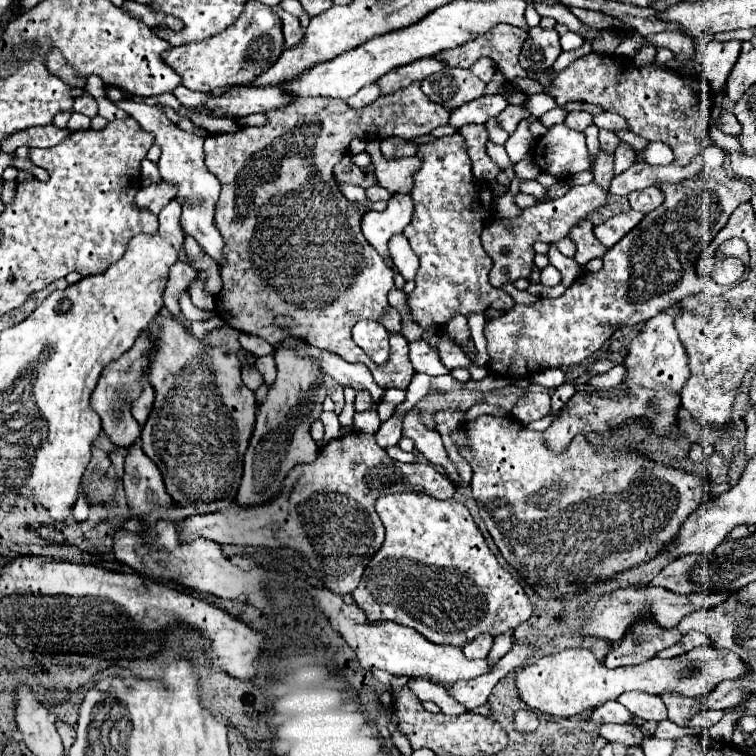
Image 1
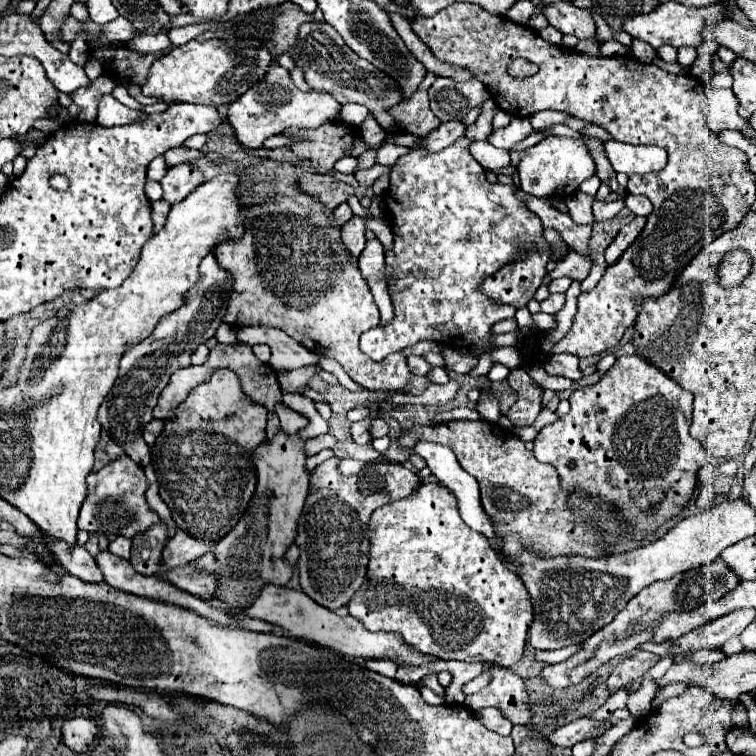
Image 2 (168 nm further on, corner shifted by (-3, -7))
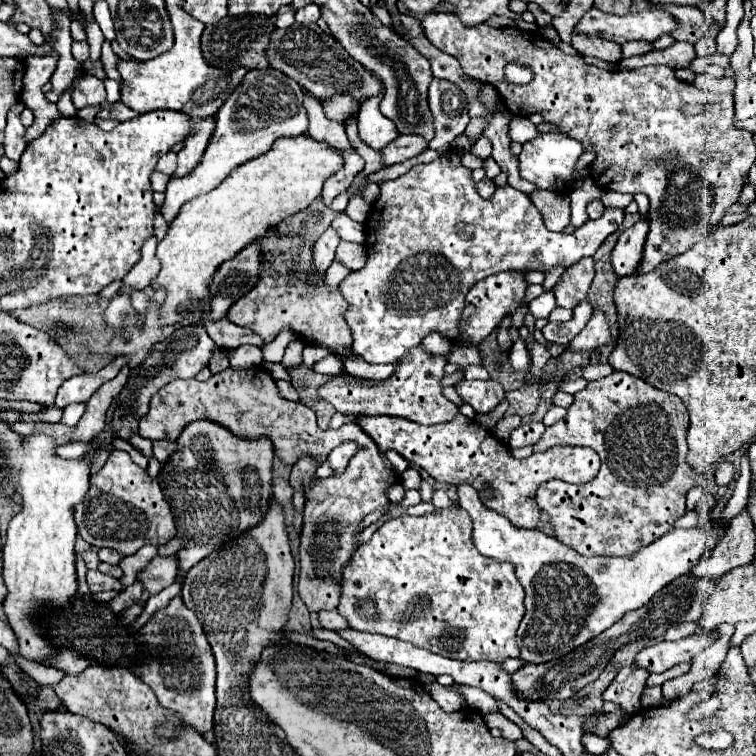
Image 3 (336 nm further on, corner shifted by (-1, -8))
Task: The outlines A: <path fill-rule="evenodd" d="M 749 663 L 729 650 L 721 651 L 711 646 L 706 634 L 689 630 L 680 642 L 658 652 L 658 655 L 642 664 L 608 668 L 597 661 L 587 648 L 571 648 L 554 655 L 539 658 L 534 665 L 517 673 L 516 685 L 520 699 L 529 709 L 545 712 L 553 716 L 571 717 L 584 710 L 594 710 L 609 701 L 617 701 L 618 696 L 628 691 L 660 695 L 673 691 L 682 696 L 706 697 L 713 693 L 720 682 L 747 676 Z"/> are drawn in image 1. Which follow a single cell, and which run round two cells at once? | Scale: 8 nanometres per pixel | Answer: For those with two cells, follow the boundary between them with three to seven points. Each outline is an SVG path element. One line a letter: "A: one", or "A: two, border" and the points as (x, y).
A: two, border (710, 645), (700, 644), (679, 655), (668, 658), (657, 656)

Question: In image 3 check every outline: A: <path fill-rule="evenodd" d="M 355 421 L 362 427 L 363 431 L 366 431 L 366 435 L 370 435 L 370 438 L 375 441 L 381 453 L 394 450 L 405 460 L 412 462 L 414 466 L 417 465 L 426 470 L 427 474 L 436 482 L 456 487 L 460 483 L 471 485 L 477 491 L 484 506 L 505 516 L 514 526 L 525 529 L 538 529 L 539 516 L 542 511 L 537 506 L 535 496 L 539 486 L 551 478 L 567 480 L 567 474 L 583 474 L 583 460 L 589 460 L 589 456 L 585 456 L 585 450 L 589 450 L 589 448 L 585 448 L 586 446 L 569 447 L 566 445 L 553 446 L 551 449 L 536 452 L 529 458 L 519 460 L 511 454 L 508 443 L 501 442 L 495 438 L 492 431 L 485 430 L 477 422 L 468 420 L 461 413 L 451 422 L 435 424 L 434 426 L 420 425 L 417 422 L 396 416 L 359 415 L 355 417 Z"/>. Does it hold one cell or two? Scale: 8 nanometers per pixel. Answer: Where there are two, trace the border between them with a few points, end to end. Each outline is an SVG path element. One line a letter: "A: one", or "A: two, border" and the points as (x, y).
A: one

